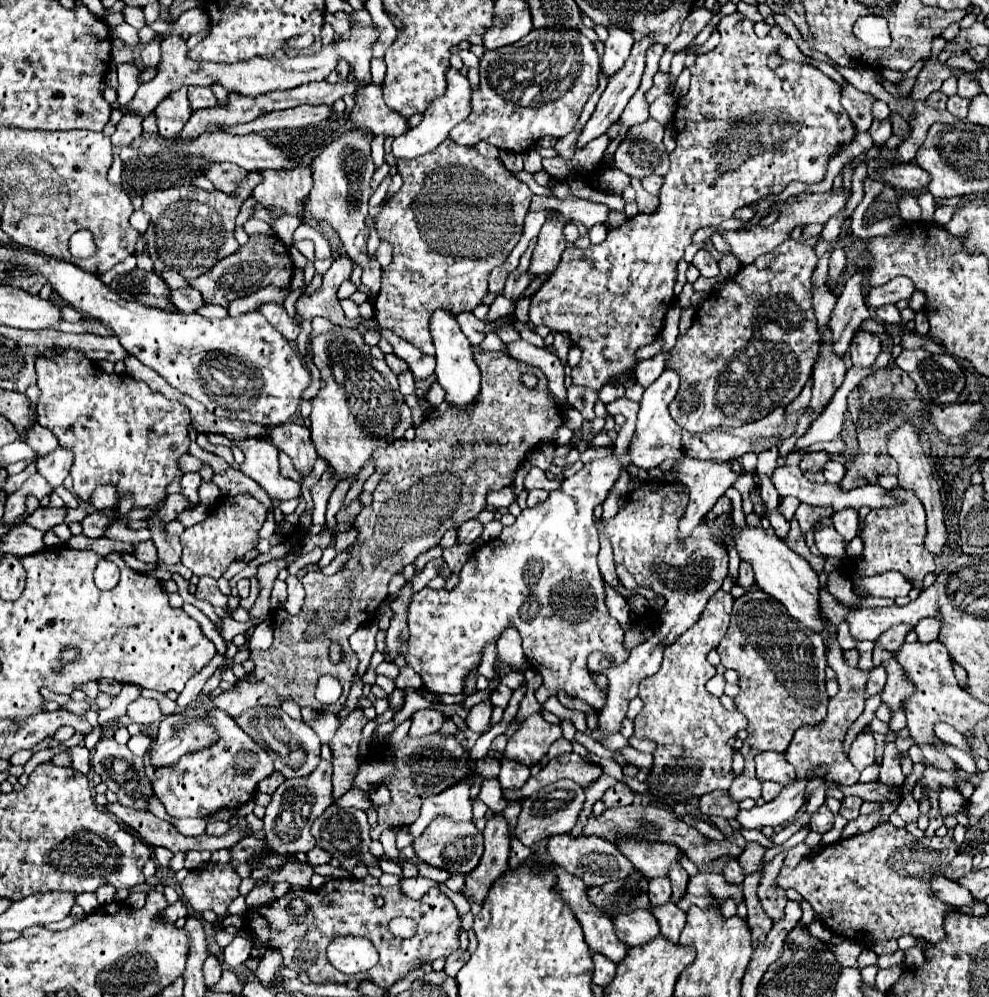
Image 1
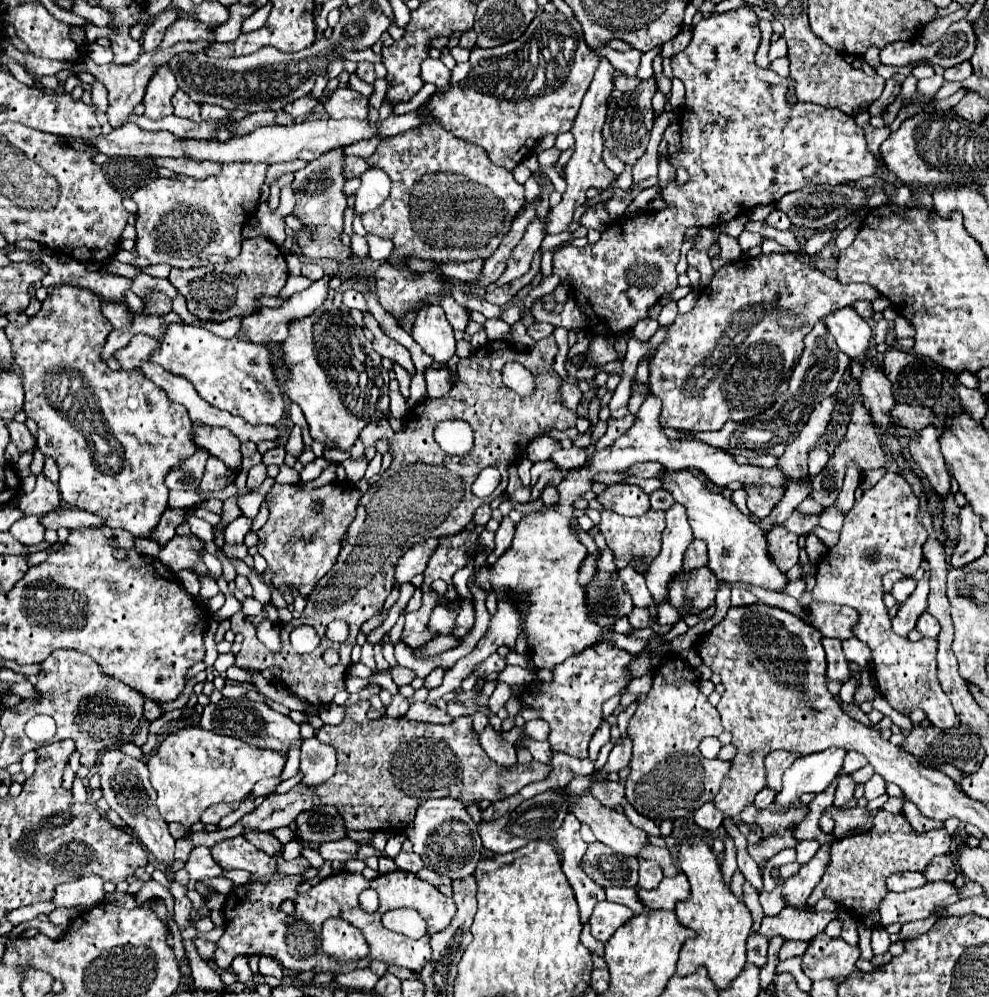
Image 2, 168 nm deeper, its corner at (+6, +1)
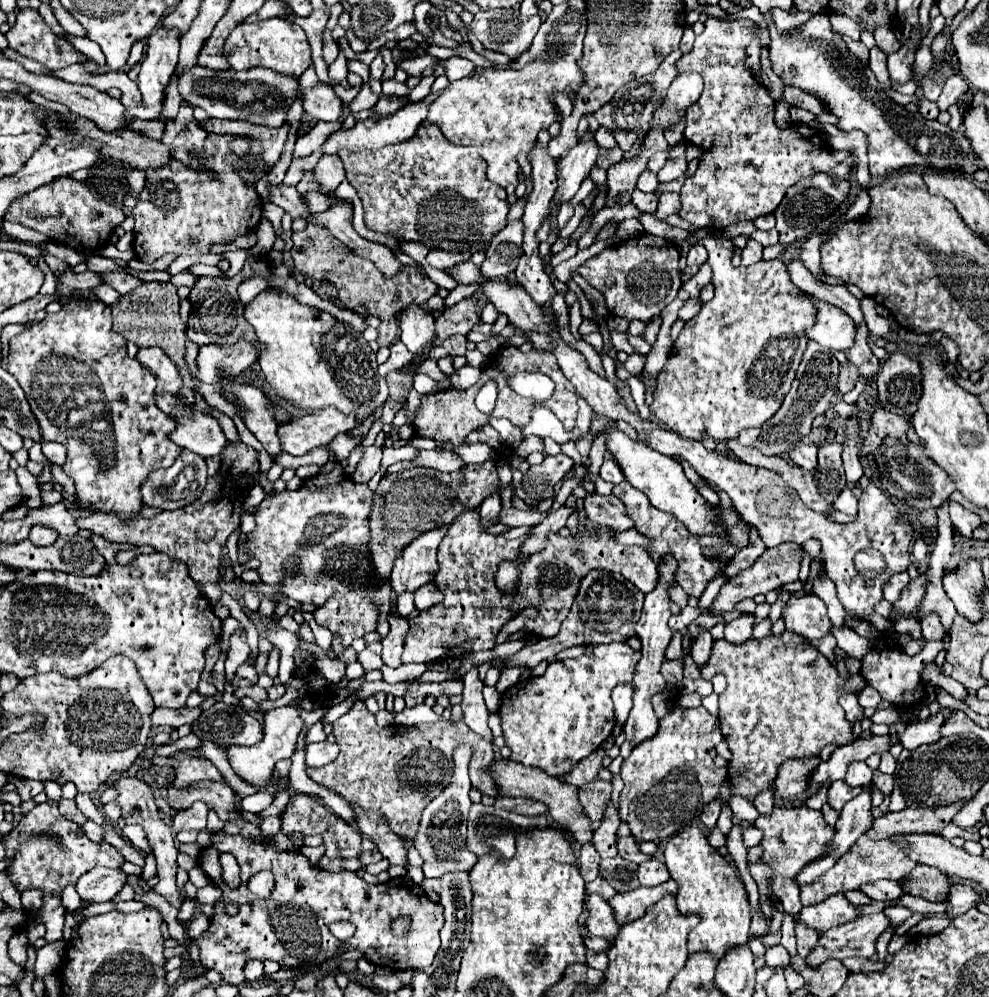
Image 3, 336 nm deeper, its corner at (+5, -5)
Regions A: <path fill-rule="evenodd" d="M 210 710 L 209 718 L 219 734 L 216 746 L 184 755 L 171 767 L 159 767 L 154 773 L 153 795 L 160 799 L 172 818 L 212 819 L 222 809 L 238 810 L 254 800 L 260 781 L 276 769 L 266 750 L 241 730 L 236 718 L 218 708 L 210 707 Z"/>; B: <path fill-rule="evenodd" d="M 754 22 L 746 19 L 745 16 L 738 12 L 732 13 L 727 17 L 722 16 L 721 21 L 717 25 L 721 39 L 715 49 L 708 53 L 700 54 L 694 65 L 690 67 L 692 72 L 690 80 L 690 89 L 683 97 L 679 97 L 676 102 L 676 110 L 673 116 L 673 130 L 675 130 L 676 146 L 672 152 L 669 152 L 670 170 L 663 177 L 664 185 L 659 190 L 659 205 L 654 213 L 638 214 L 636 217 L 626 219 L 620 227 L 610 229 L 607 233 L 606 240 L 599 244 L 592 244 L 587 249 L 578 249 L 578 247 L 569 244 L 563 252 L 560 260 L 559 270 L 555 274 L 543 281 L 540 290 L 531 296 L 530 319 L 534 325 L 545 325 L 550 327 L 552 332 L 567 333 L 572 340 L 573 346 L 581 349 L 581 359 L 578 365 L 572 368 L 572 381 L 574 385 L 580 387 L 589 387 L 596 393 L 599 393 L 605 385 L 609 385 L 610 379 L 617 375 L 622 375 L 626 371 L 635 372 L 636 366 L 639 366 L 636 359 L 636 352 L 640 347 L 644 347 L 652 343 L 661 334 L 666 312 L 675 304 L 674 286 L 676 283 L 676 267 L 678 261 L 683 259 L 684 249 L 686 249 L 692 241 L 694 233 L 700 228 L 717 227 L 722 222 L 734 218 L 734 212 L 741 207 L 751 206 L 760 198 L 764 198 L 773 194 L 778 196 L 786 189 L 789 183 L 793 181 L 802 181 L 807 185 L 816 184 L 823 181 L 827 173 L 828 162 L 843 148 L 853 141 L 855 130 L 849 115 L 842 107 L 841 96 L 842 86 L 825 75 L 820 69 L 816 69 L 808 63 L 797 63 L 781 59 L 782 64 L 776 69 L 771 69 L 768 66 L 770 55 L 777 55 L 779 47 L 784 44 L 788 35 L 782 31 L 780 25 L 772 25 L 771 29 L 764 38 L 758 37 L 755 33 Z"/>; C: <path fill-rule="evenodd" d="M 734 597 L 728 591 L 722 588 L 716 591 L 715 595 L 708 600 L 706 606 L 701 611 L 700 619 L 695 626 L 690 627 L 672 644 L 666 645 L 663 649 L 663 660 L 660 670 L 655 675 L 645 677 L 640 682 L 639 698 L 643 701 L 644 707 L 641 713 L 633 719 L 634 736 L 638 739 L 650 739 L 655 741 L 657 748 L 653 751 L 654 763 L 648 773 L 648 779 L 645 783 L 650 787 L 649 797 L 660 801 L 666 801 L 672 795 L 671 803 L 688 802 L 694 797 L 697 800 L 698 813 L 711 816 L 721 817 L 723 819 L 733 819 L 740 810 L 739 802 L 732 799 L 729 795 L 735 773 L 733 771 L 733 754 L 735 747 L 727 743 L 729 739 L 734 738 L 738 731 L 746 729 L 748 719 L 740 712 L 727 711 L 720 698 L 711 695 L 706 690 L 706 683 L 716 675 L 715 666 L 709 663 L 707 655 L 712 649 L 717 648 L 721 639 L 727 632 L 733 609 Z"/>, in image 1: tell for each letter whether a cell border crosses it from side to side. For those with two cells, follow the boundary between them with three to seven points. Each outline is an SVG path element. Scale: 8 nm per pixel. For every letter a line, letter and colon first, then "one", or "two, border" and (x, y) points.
A: one
B: one
C: two, border (728, 790), (717, 788), (702, 794), (696, 799)

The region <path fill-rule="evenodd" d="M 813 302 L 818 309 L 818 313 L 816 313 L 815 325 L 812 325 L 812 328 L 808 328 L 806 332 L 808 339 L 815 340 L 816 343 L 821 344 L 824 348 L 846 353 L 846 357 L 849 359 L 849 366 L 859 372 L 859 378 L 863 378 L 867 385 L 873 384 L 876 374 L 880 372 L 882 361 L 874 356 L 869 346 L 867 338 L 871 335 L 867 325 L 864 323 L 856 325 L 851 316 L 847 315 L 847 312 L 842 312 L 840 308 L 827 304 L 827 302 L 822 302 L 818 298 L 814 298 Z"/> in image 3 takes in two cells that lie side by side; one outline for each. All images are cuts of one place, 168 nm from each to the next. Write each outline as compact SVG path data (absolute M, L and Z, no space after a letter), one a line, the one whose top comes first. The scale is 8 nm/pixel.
M814 298L813 302L818 313L815 325L806 332L808 339L815 340L824 348L844 353L853 348L857 327L851 316L818 298Z
M863 323L856 325L856 327L854 346L847 350L846 357L849 359L849 366L859 372L859 378L863 378L867 385L873 384L876 374L880 372L882 361L874 356L869 346L867 338L871 335L867 325Z

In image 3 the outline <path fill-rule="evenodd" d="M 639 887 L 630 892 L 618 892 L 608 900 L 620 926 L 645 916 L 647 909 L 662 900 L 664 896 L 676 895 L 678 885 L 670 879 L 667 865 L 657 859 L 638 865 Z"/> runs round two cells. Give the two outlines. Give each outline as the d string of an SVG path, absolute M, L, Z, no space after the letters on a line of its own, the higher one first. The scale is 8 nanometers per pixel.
M657 859L638 865L636 876L638 876L640 885L645 887L658 886L670 879L667 865Z
M673 879L654 887L639 885L630 892L618 892L615 897L608 900L611 908L616 914L616 920L620 926L624 926L634 920L645 916L647 909L662 900L664 896L676 895L678 891L677 882Z

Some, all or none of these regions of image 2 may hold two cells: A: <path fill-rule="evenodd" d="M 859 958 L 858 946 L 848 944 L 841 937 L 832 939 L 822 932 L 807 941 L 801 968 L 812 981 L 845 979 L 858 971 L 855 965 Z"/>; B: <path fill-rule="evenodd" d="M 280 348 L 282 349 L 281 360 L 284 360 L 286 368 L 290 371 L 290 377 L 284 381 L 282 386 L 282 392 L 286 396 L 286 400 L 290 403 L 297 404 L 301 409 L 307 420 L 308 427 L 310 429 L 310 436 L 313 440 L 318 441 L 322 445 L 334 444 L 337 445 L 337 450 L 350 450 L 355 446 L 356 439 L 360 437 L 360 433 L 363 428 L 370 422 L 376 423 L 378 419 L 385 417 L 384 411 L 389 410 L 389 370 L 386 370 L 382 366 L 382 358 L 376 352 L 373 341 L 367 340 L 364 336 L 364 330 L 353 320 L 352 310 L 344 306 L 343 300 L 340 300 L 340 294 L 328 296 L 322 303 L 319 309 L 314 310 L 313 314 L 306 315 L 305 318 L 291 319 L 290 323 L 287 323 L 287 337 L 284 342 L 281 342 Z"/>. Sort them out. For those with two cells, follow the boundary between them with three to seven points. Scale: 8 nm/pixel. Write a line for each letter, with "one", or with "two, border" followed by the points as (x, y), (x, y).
A: one
B: one

